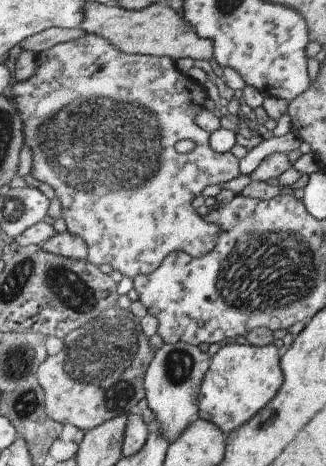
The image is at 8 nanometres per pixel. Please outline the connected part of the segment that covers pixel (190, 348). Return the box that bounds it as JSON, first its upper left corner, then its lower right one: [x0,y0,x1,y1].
[144,343,211,445]

